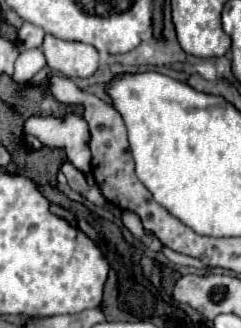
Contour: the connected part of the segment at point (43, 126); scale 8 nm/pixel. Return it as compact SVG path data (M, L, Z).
M78 115L64 119L56 117L28 117L24 121L24 133L34 135L46 147L62 147L68 153L70 163L82 173L90 171L90 131L88 123Z

